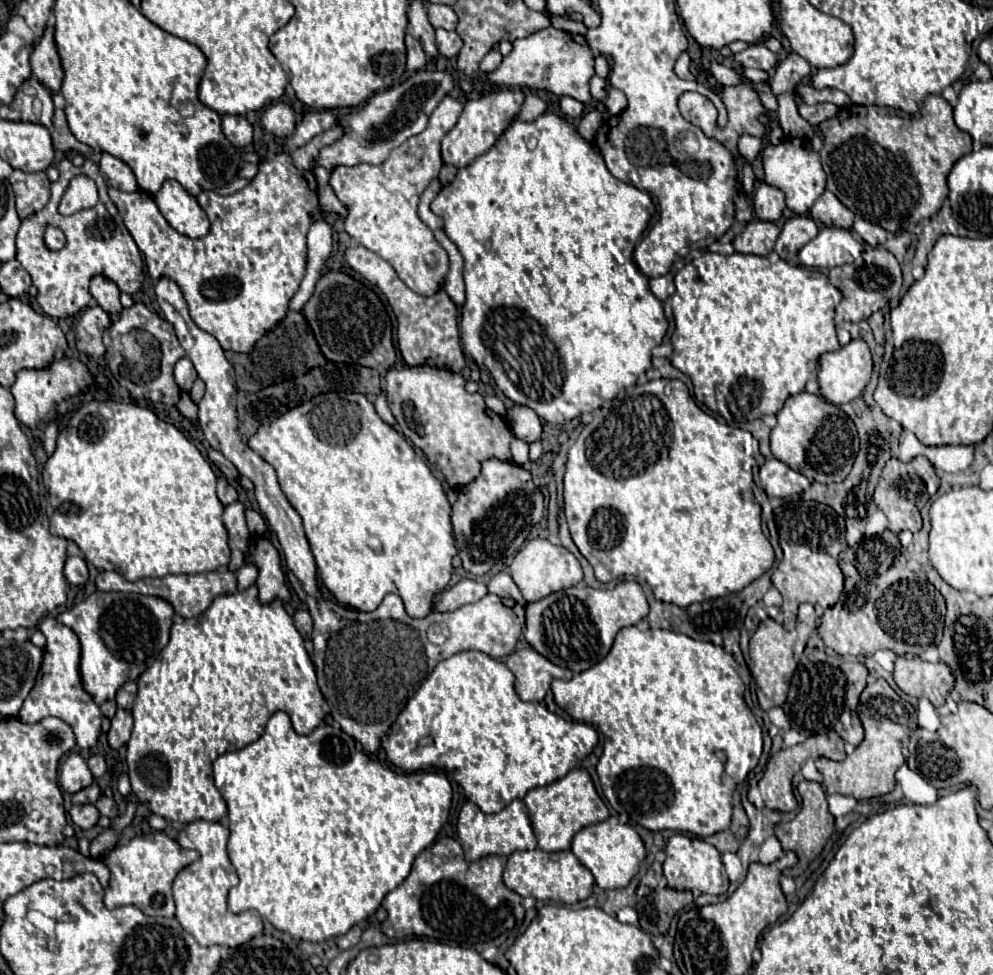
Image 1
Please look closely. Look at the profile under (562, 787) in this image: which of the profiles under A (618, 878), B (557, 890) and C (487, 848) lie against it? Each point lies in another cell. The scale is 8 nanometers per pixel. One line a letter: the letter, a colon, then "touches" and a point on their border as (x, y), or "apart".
A: touches (586, 826)
B: touches (552, 851)
C: touches (530, 822)

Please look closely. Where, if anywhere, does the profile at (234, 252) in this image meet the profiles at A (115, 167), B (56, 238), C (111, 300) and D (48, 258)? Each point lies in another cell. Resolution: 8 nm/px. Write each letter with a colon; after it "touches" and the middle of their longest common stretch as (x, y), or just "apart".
A: touches (122, 189)
B: apart
C: apart
D: touches (126, 228)

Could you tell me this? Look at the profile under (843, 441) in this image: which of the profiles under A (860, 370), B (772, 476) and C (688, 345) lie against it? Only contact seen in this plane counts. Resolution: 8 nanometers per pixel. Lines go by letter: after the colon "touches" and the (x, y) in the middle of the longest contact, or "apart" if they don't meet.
A: touches (830, 402)
B: touches (793, 468)
C: touches (787, 398)

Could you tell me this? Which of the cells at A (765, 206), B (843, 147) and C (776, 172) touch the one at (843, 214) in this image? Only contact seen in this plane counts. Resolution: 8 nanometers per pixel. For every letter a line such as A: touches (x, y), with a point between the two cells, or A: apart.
A: apart
B: touches (840, 202)
C: touches (816, 200)

